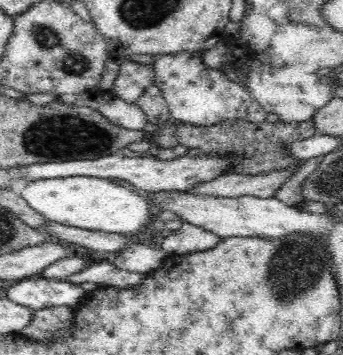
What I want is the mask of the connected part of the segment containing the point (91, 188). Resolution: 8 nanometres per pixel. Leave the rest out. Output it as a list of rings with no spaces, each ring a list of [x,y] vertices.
[[[79,175],[30,181],[24,189],[21,189],[20,196],[49,221],[100,232],[134,236],[141,234],[143,225],[146,225],[154,212],[146,194],[100,177]]]

